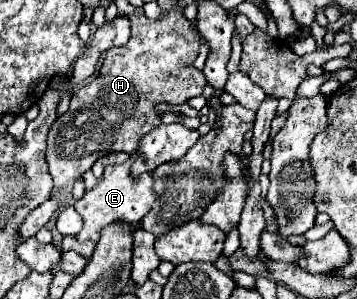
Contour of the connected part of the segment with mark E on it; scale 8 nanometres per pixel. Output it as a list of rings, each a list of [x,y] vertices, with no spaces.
[[[131,154],[131,160],[121,164],[121,166],[107,166],[103,180],[89,192],[85,192],[85,196],[75,202],[75,210],[81,214],[83,218],[83,228],[77,234],[79,242],[91,240],[91,242],[99,242],[99,232],[101,228],[109,226],[111,222],[117,220],[125,220],[131,224],[137,224],[153,206],[155,202],[155,194],[153,194],[153,182],[151,182],[151,174],[141,174],[137,180],[131,178],[131,162],[135,160],[135,154]]]

